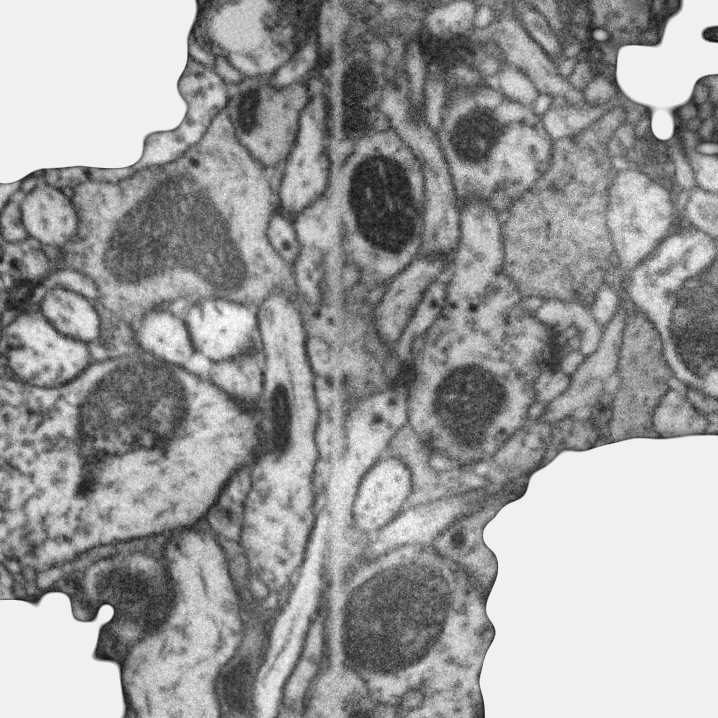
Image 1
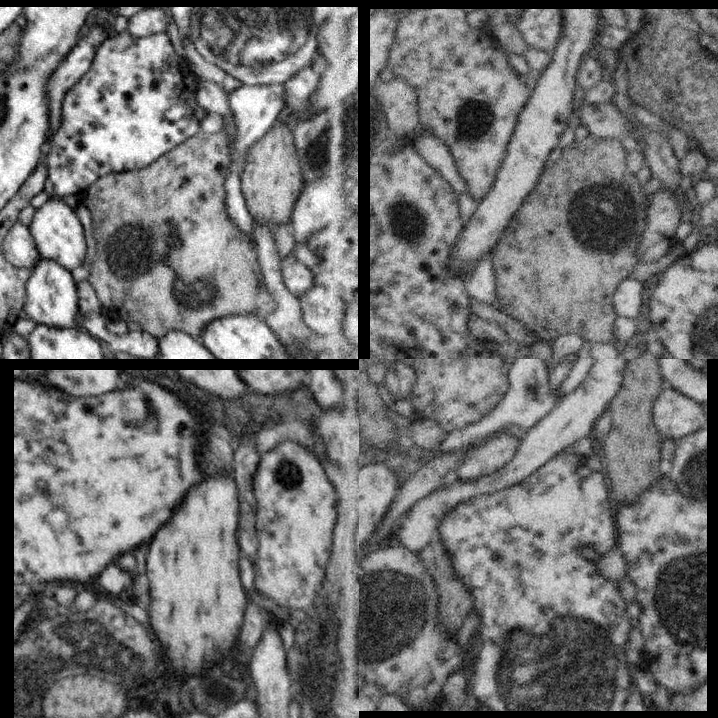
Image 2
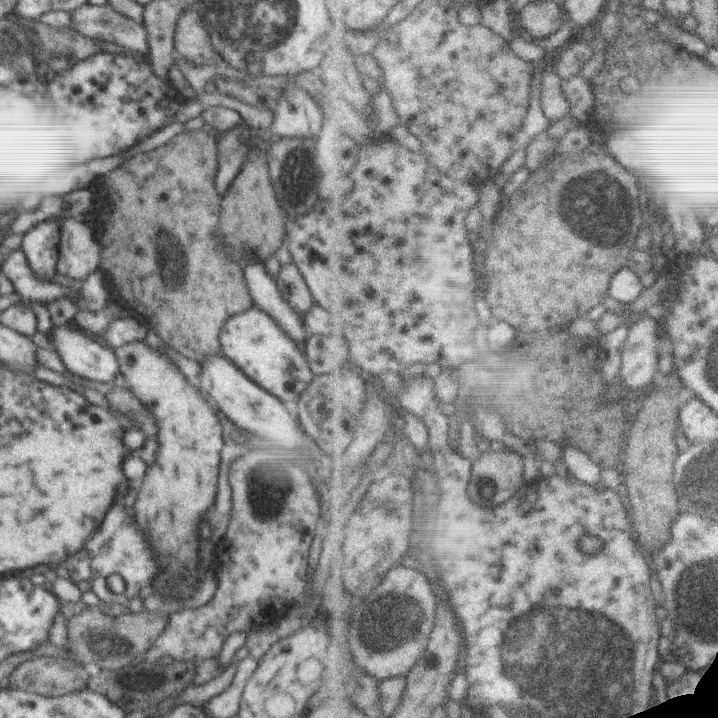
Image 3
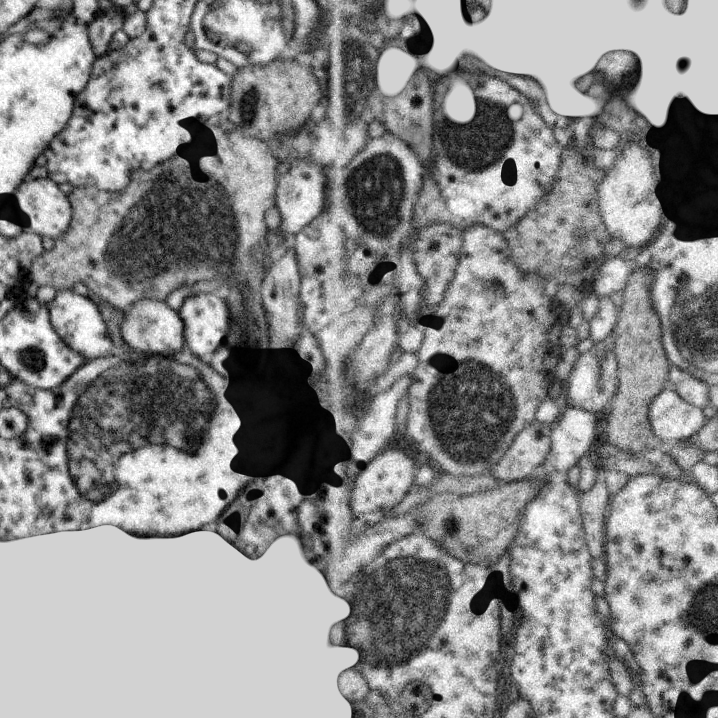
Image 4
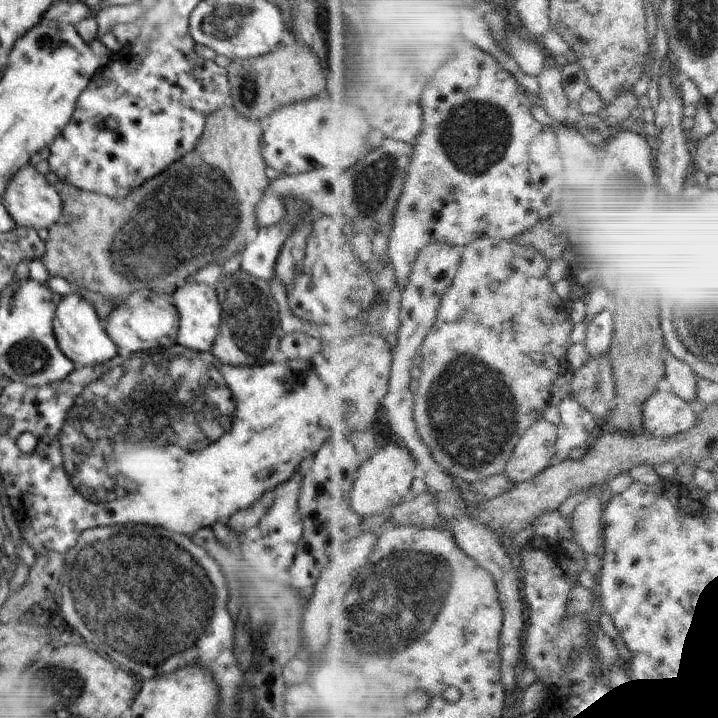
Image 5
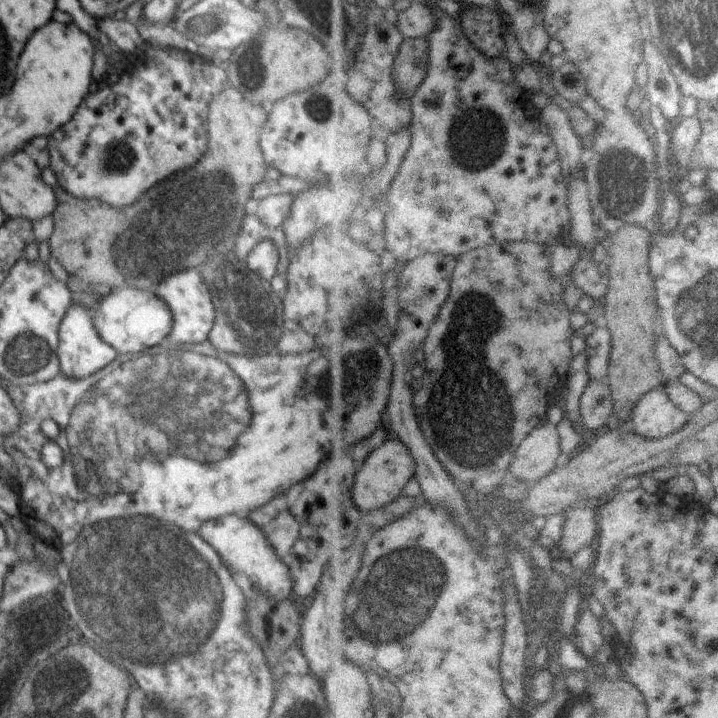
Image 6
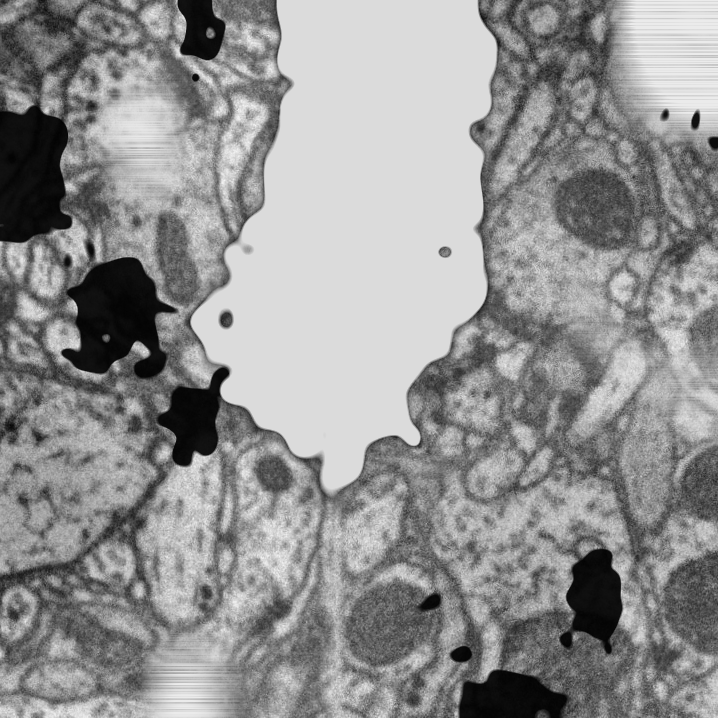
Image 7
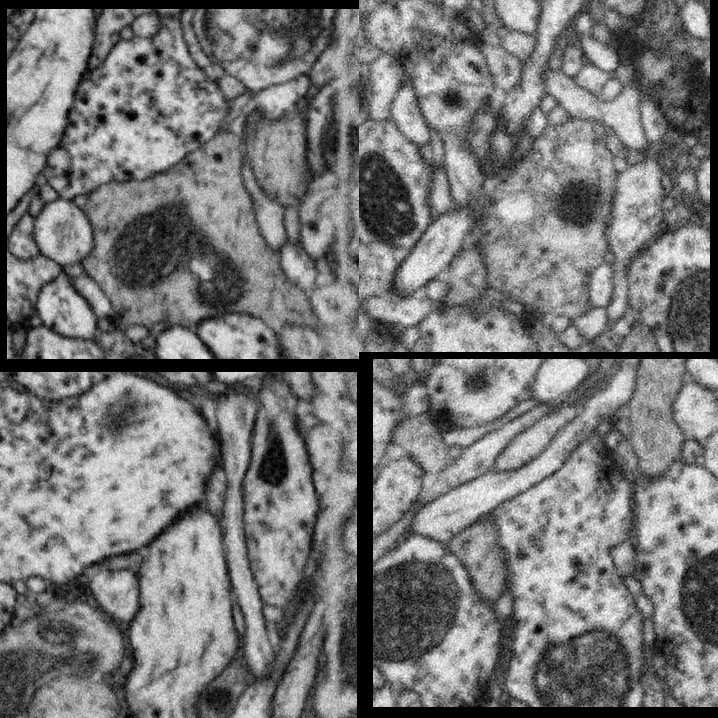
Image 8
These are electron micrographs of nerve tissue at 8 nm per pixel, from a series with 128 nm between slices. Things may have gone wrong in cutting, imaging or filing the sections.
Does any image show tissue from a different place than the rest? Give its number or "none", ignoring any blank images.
none

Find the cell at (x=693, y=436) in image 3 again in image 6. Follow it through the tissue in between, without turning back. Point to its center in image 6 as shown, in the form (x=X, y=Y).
(x=657, y=417)

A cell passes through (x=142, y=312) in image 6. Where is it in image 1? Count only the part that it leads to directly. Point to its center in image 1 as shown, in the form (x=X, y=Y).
(x=167, y=339)

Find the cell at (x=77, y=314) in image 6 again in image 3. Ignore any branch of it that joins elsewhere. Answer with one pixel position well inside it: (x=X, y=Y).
(x=41, y=245)

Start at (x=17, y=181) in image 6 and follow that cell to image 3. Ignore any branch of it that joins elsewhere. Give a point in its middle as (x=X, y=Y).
(x=79, y=255)

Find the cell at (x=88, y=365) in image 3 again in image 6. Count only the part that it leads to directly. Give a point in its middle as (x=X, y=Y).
(x=22, y=335)

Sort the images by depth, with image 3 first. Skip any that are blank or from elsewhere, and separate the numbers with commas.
3, 7, 2, 8, 1, 4, 5, 6

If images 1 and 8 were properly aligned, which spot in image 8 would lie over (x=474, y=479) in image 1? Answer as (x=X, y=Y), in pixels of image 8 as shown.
(x=488, y=468)

